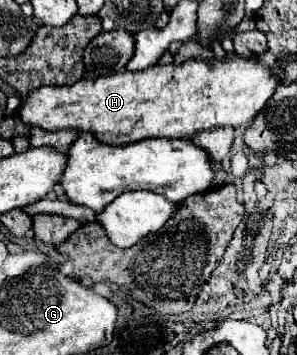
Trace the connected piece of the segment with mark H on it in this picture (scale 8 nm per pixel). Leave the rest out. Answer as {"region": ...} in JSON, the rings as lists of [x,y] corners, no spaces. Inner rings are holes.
{"region":[[[229,53],[227,59],[217,59],[213,65],[203,59],[189,59],[177,67],[153,65],[143,71],[125,69],[95,81],[81,79],[69,87],[39,87],[25,97],[17,113],[29,127],[41,127],[45,131],[89,131],[105,145],[129,145],[155,137],[185,139],[197,131],[223,125],[249,125],[271,93],[275,93],[277,85],[277,77],[257,57],[241,59]]]}

